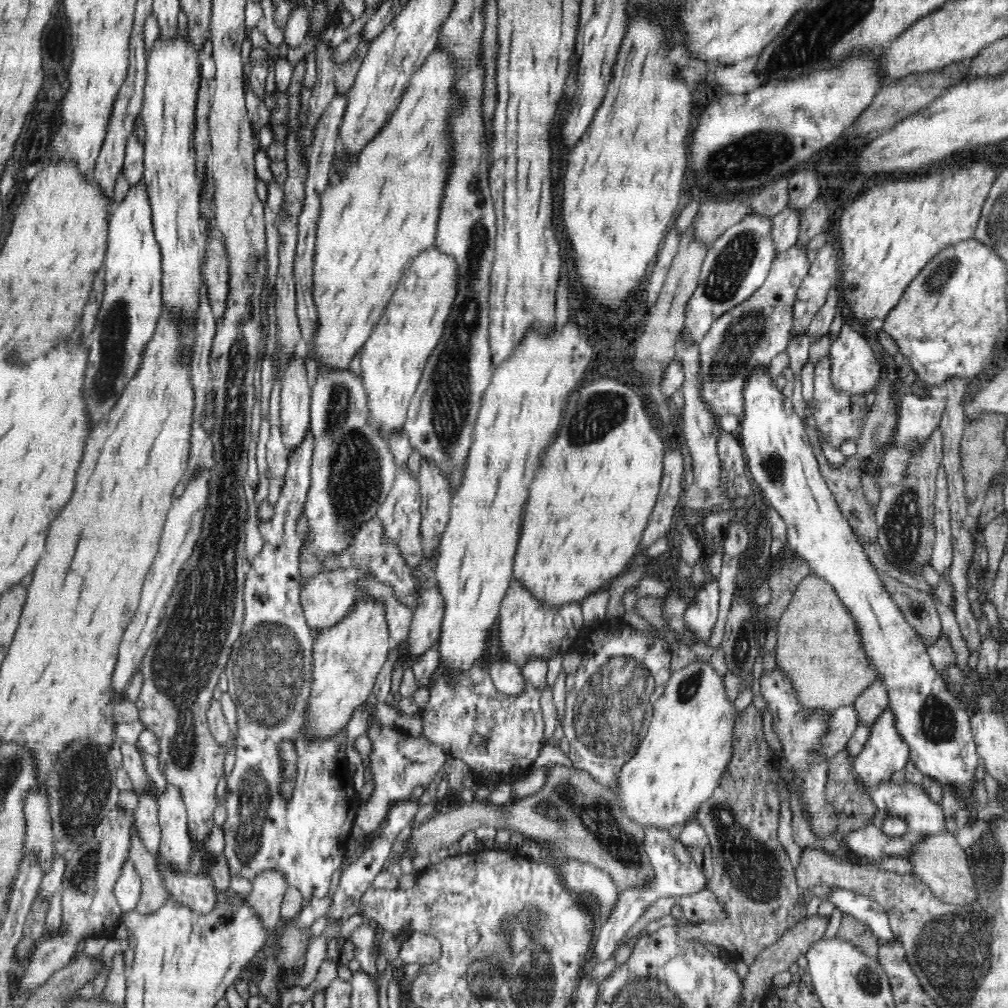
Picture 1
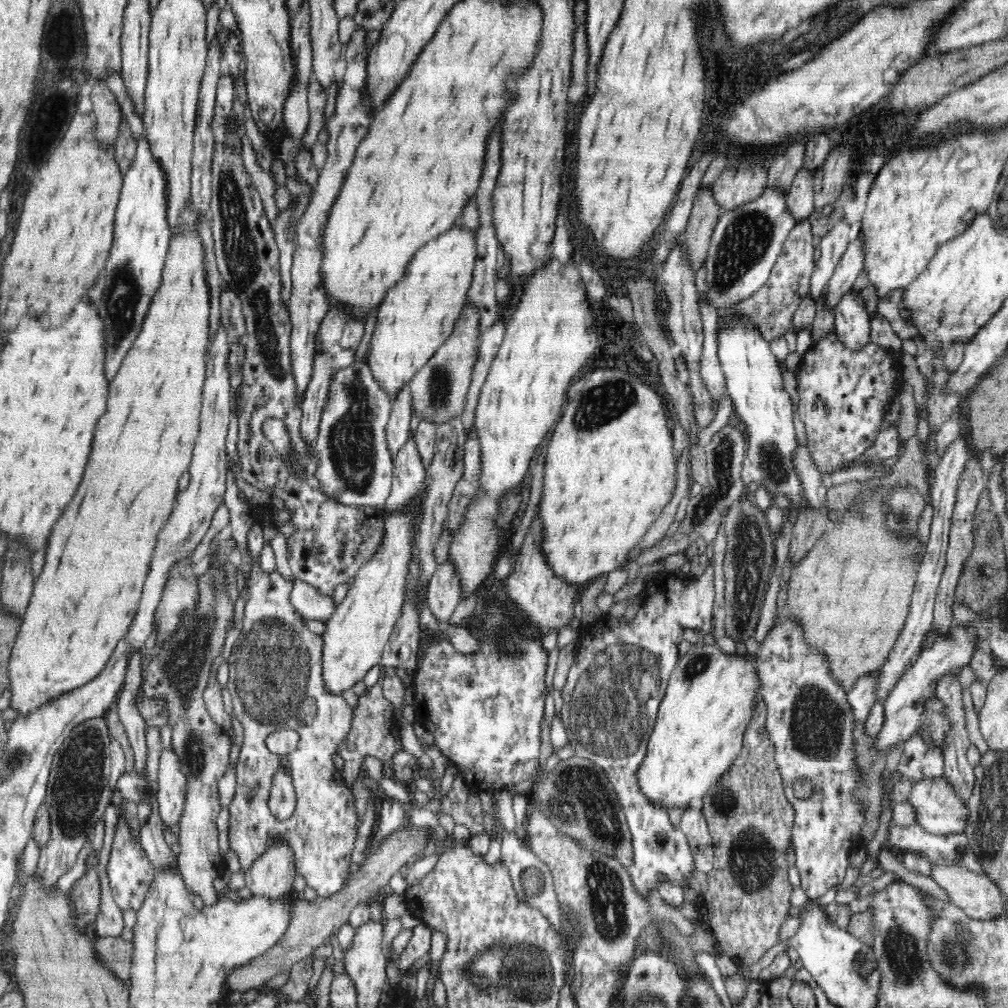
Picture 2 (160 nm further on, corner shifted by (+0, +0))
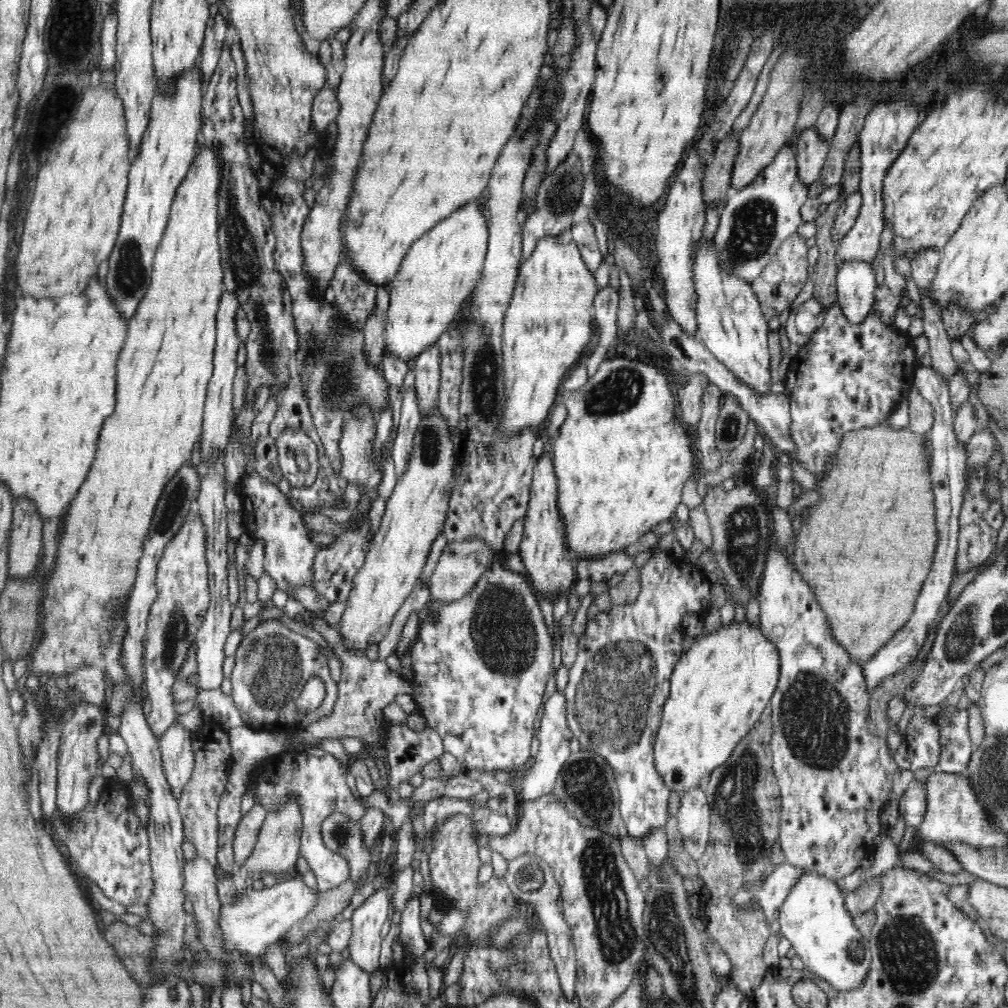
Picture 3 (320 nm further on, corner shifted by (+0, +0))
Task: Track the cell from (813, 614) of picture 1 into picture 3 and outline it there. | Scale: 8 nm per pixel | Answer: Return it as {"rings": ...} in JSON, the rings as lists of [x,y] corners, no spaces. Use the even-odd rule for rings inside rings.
{"rings":[[[886,419],[873,427],[862,427],[848,431],[840,439],[836,454],[832,457],[831,467],[818,480],[818,500],[817,504],[810,510],[810,516],[802,522],[802,528],[798,532],[794,546],[793,564],[795,570],[802,576],[802,579],[812,587],[816,601],[824,609],[826,617],[835,640],[847,649],[852,660],[858,665],[863,665],[869,661],[886,643],[911,620],[915,604],[920,594],[922,585],[932,569],[934,556],[938,544],[936,514],[935,514],[935,495],[931,481],[931,458],[926,453],[926,437],[915,434],[910,427],[892,429],[888,427]]]}

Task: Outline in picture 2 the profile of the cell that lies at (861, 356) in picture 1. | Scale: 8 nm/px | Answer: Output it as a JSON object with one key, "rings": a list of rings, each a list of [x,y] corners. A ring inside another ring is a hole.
{"rings":[[[848,292],[835,306],[834,332],[846,349],[858,352],[870,340],[870,317],[862,296]]]}

